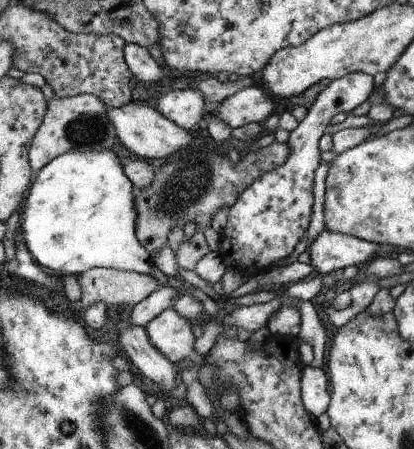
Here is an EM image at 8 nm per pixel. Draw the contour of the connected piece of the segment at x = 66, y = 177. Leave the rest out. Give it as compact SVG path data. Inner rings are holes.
M115 149L69 151L51 160L33 176L25 196L27 209L23 220L23 240L33 259L45 269L80 275L95 267L150 274L152 261L136 235L138 217L134 184L128 179Z

